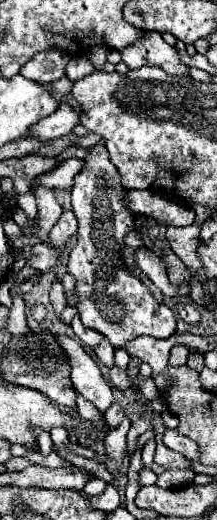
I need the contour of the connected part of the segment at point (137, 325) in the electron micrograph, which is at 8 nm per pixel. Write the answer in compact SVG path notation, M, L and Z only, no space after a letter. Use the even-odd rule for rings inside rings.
M103 144L91 148L91 154L85 158L85 164L87 164L87 168L83 168L81 176L75 178L75 186L71 192L73 212L79 220L79 234L77 234L77 244L71 250L69 264L67 264L69 274L73 274L77 278L75 290L79 294L81 322L87 328L93 328L93 330L101 332L103 336L107 336L115 348L123 348L129 340L133 340L135 336L141 336L141 334L153 336L153 338L169 338L177 330L177 320L175 320L171 308L167 308L163 302L153 298L153 294L145 288L145 284L139 278L135 278L131 272L127 272L127 268L121 262L123 238L135 228L135 216L131 216L129 210L123 206L123 202L119 200L119 196L123 192L119 172L109 162L109 156L107 156L107 150Z

